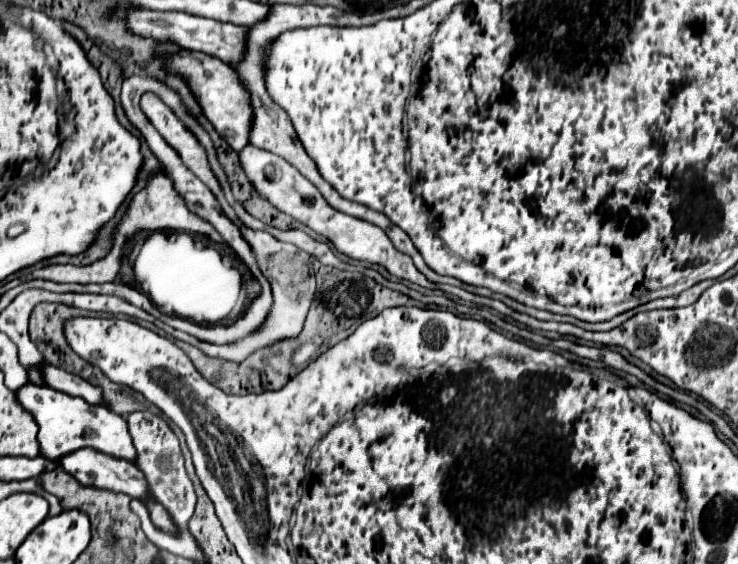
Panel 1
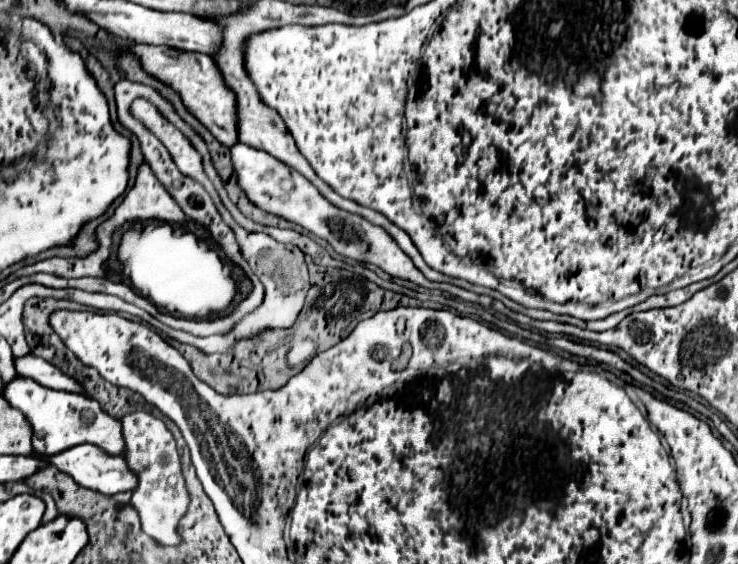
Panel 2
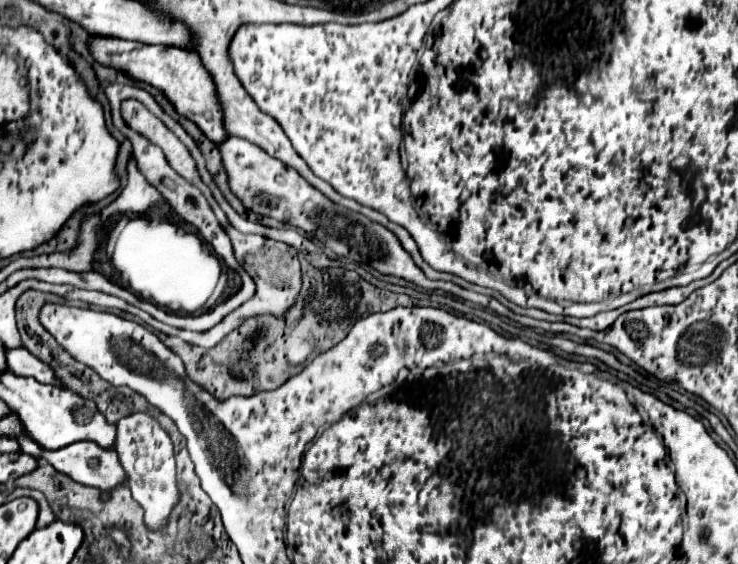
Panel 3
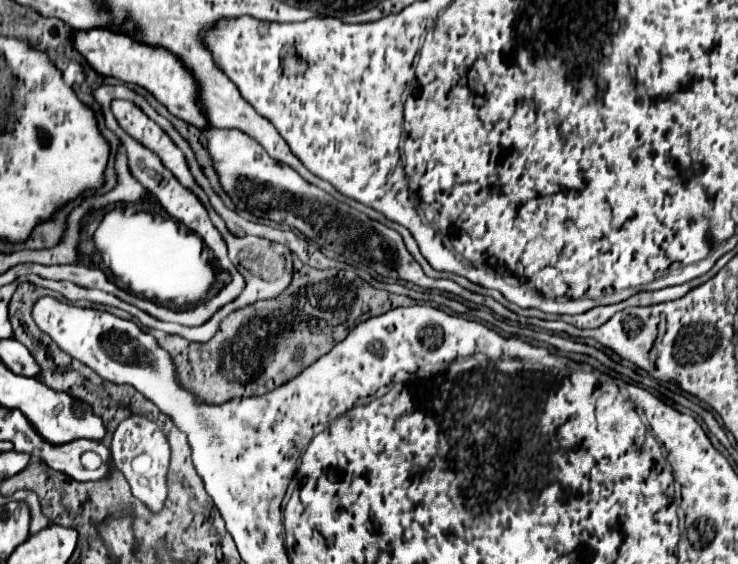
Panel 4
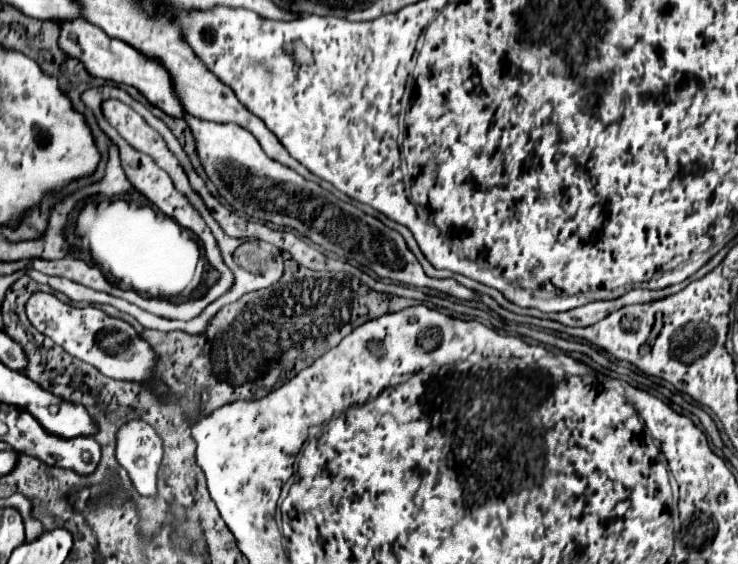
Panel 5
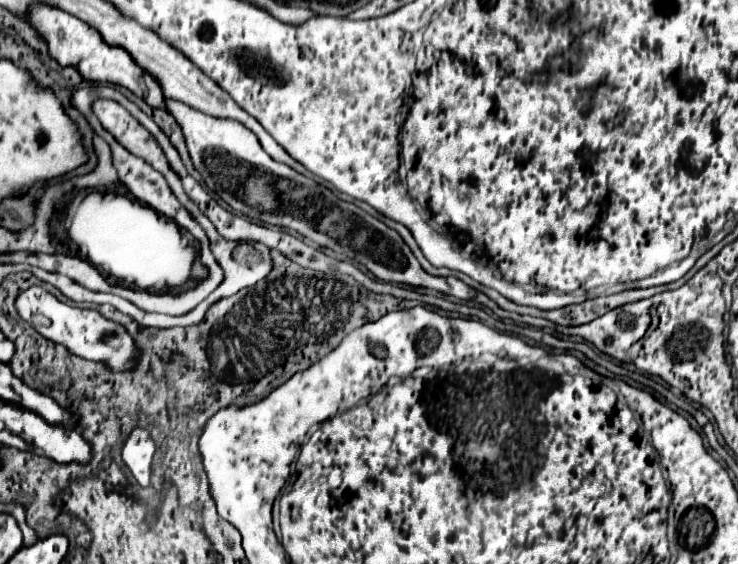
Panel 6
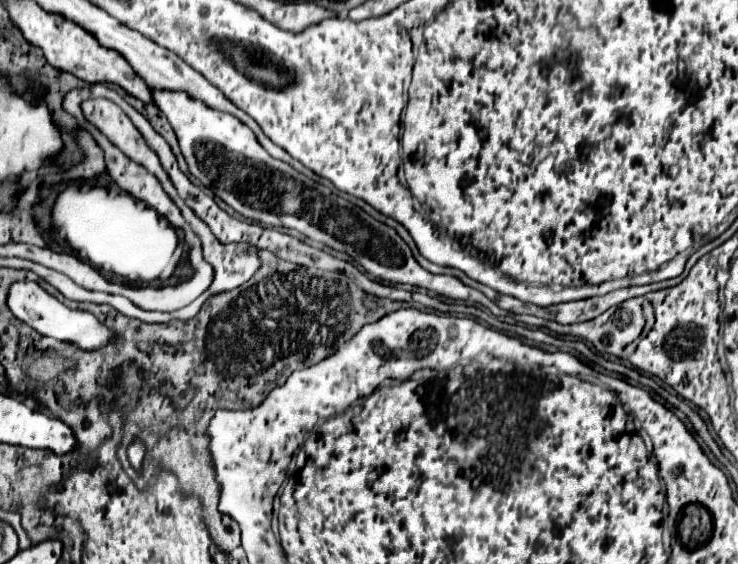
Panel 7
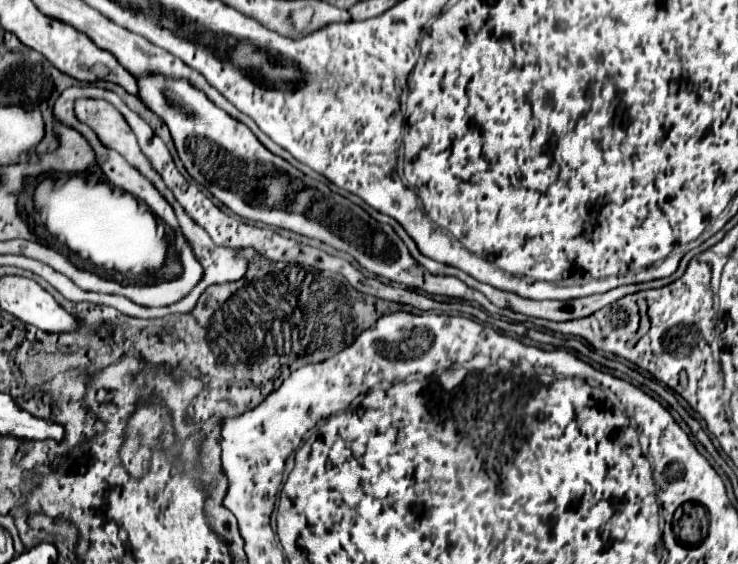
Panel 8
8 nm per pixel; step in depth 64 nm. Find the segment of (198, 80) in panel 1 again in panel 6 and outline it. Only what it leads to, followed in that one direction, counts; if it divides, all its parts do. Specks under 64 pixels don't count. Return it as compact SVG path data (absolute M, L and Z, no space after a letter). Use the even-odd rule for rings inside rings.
M32 6L28 10L28 14L24 16L48 42L48 50L50 56L58 60L60 66L78 66L80 74L86 80L94 80L94 82L112 82L118 86L124 86L128 90L132 90L136 96L144 98L152 108L160 108L166 110L164 104L164 94L160 92L160 86L156 84L156 80L152 80L152 76L148 76L138 64L136 60L132 60L132 56L128 56L128 52L124 52L124 48L116 48L104 42L104 38L100 36L100 32L96 32L96 28L92 28L90 24L84 24L82 20L76 20L74 16L68 16L68 12L60 12L58 8L42 8L42 6Z

